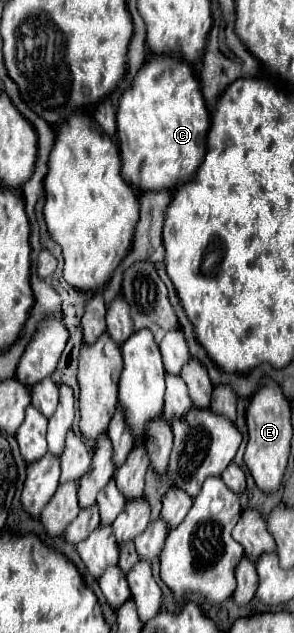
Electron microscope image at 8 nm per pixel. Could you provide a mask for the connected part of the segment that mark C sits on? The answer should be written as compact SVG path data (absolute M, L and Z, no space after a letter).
M167 53L151 55L145 61L145 65L137 71L137 77L133 79L131 87L119 99L117 135L119 135L121 161L123 161L121 173L125 181L143 191L161 191L161 189L169 191L181 181L193 179L193 173L197 171L197 167L205 157L207 129L209 129L209 115L205 109L205 101L201 97L199 81L191 65Z

